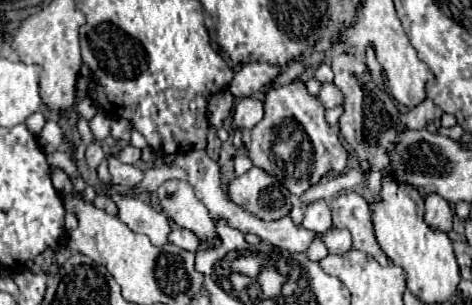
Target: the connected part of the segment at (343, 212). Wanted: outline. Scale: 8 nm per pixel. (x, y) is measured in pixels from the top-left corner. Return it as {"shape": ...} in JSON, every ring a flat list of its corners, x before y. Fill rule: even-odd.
{"shape":[[343,191,333,199,333,225,337,229,349,229,353,235,353,249,373,255,381,265,387,265,389,259,377,243,371,211,367,201,357,191]]}

